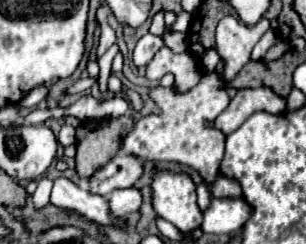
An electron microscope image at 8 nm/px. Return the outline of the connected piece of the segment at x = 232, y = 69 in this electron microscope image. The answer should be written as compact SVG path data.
M224 16L218 22L216 42L218 42L218 54L224 62L224 80L230 82L238 76L240 68L248 62L252 48L256 42L264 36L264 32L270 28L270 22L262 18L258 24L248 26L236 16Z

